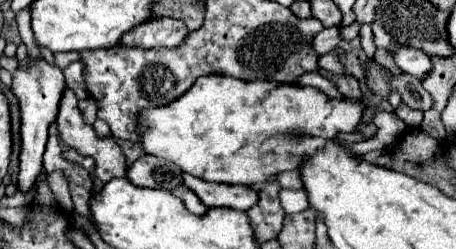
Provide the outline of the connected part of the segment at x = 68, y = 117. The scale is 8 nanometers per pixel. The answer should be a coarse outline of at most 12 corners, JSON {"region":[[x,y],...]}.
{"region":[[64,89],[58,109],[60,139],[96,163],[108,183],[126,175],[126,159],[112,137],[98,137]]}

